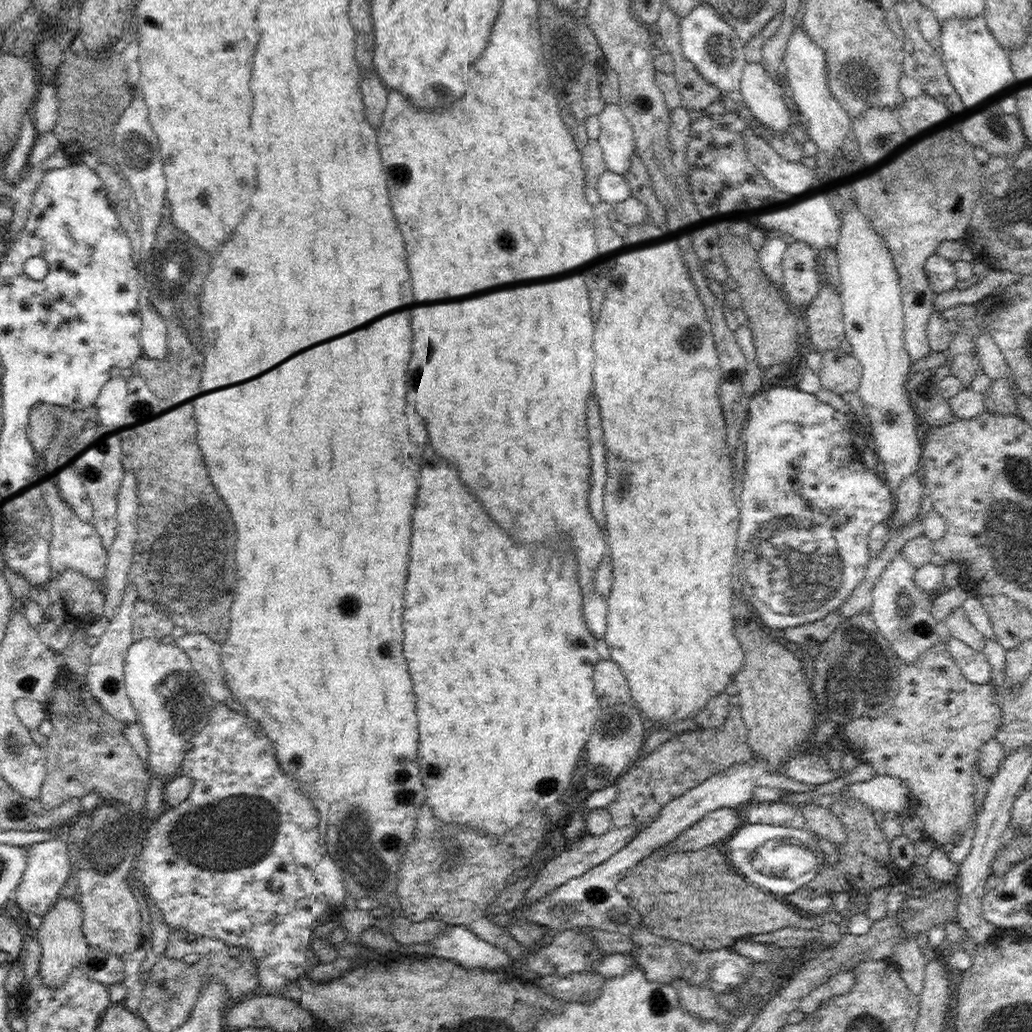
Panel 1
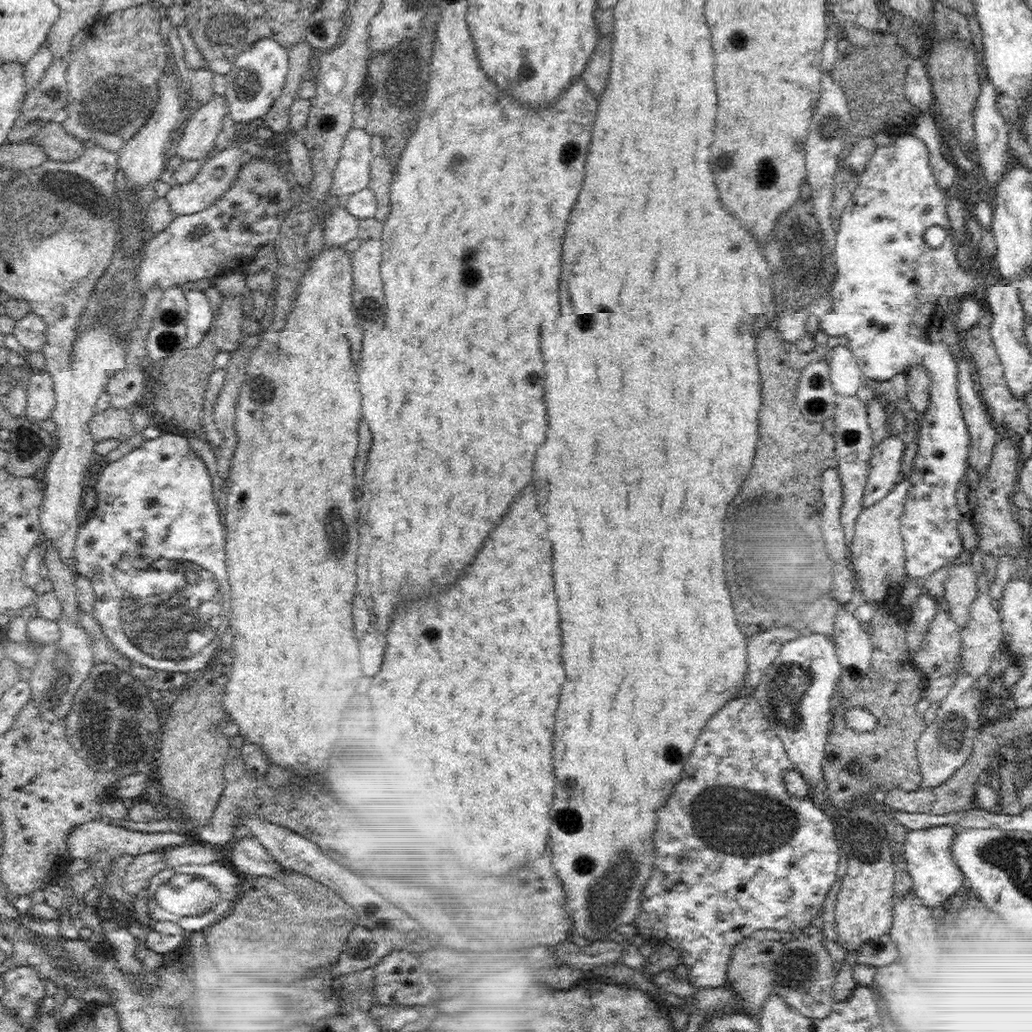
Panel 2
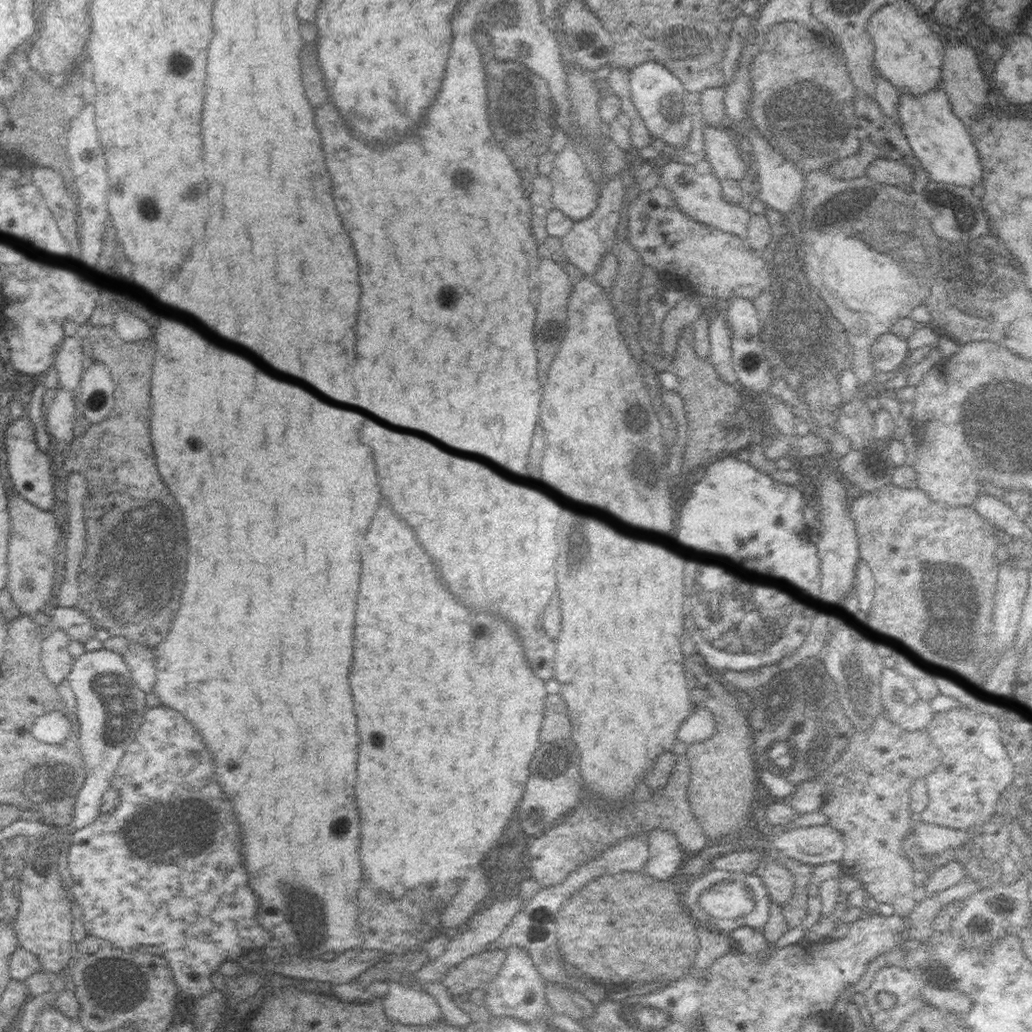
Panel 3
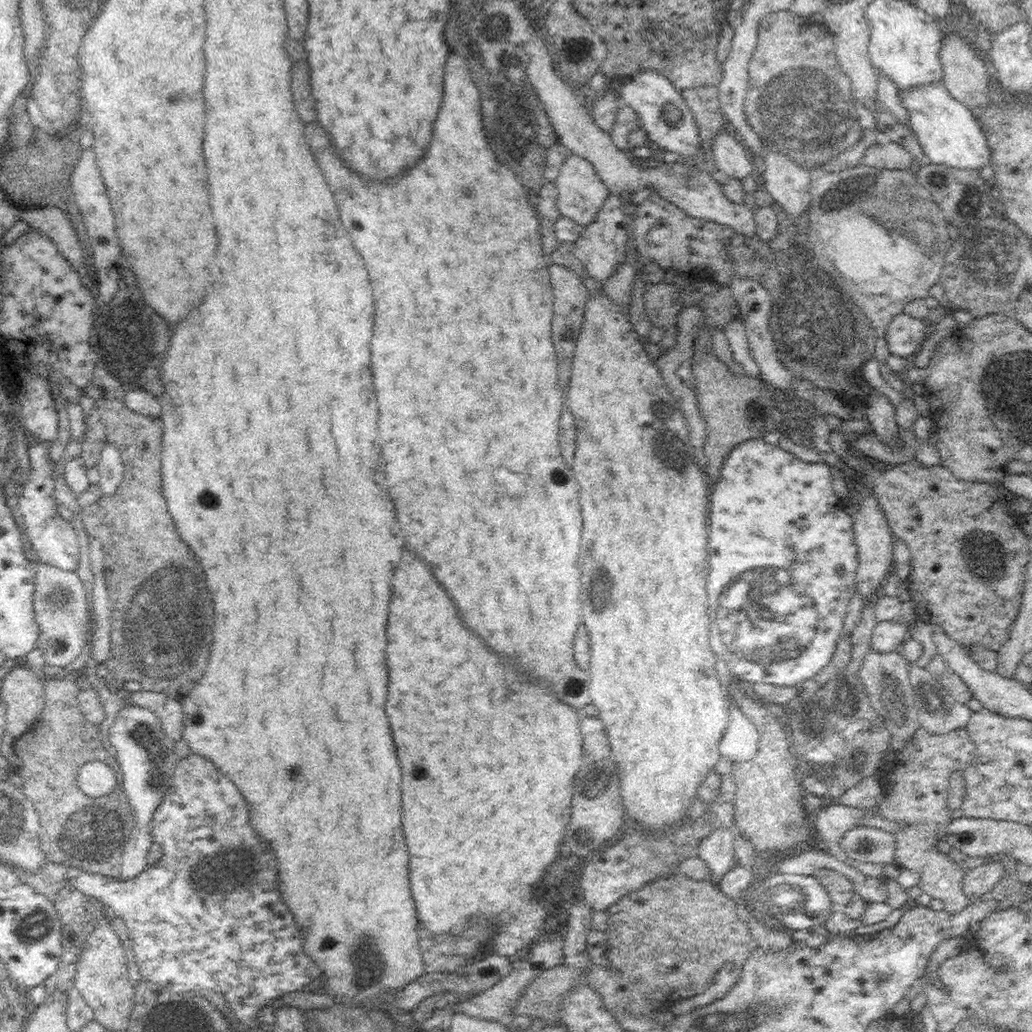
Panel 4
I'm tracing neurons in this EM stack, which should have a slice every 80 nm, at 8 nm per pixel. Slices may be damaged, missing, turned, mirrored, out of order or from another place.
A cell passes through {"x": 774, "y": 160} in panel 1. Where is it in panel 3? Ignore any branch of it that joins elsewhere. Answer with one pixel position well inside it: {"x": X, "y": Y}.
{"x": 700, "y": 196}

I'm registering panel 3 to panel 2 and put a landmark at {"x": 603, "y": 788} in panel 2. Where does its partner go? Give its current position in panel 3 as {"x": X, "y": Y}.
{"x": 307, "y": 795}

